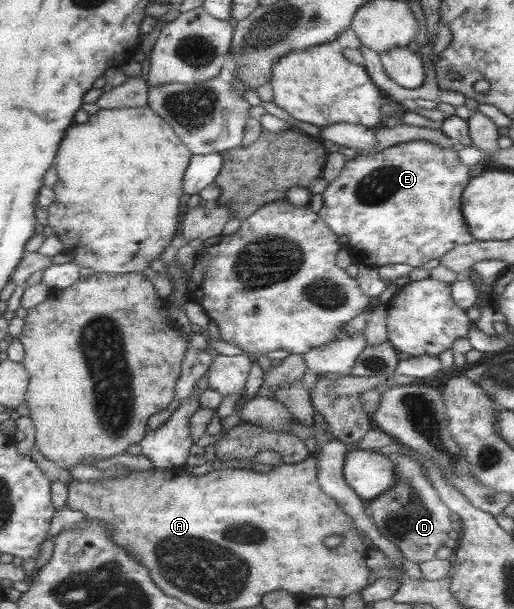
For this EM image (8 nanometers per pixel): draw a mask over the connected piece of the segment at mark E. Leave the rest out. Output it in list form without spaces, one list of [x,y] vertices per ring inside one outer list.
[[[411,140],[383,148],[381,151],[374,153],[366,153],[365,155],[356,155],[352,159],[347,160],[341,171],[327,184],[326,189],[321,192],[322,205],[317,215],[324,221],[324,224],[336,236],[344,236],[345,246],[348,246],[356,252],[355,263],[366,265],[367,267],[377,268],[386,266],[386,264],[408,264],[412,268],[422,267],[425,262],[432,258],[440,258],[446,254],[451,248],[460,244],[468,244],[473,241],[468,227],[462,218],[460,196],[464,191],[464,185],[471,179],[468,176],[468,167],[464,166],[457,157],[457,151],[451,148],[440,148],[431,142],[425,140]]]

